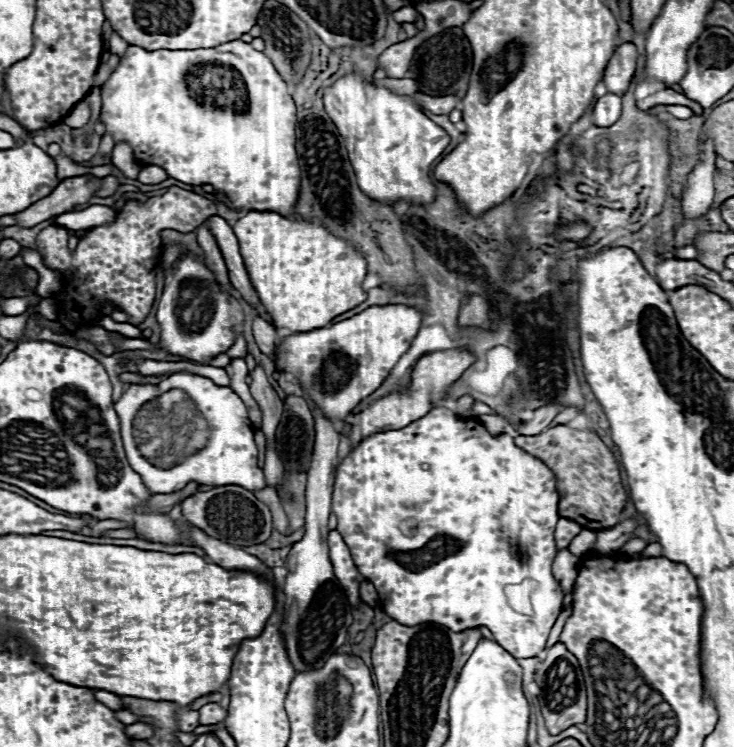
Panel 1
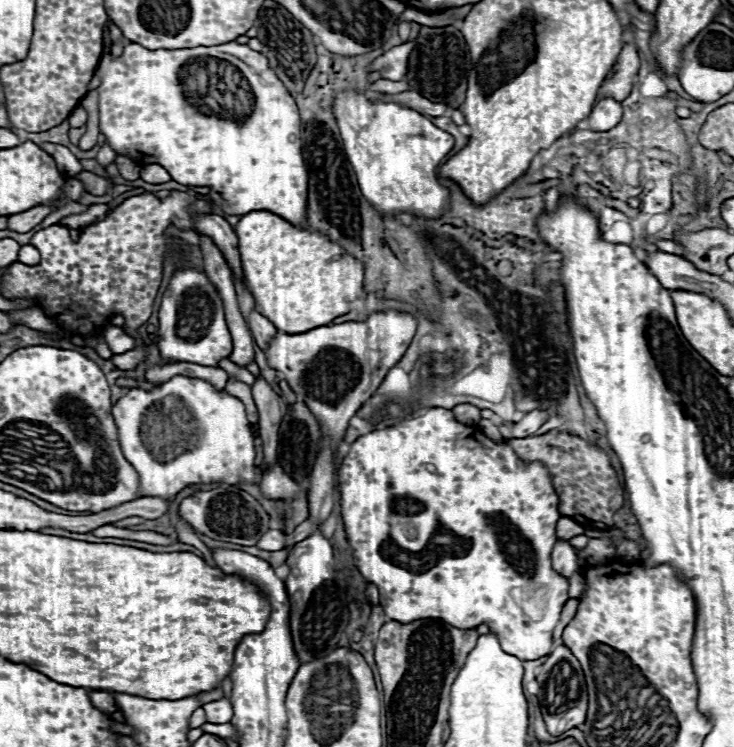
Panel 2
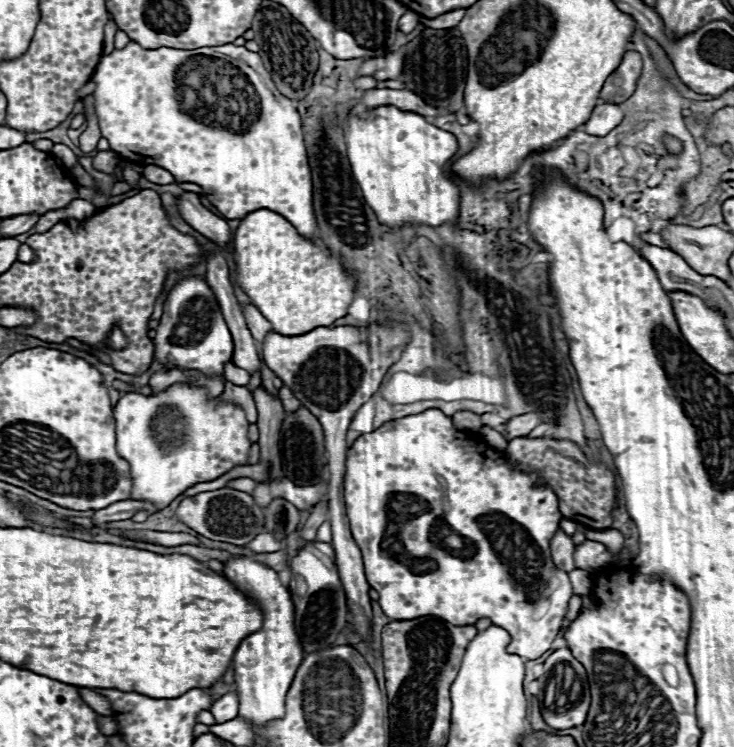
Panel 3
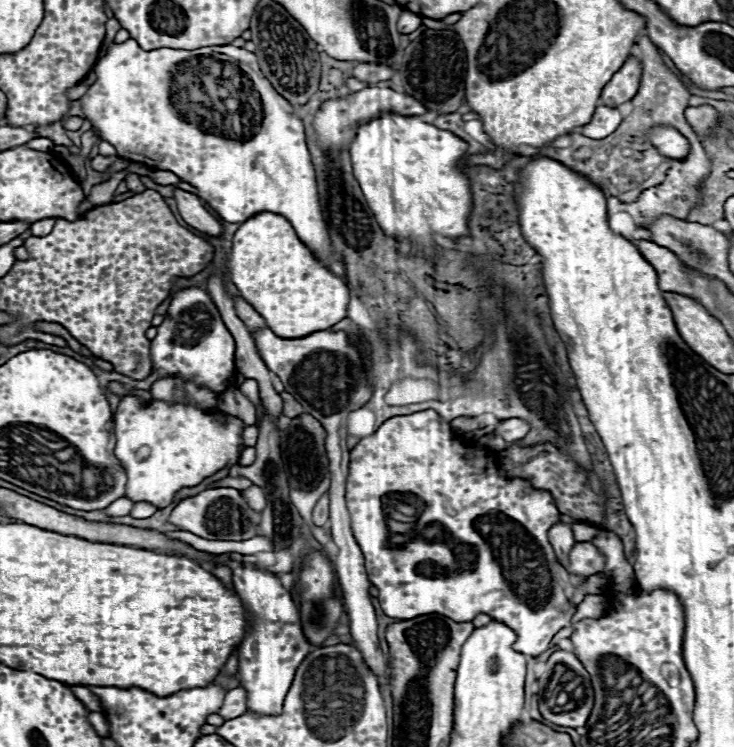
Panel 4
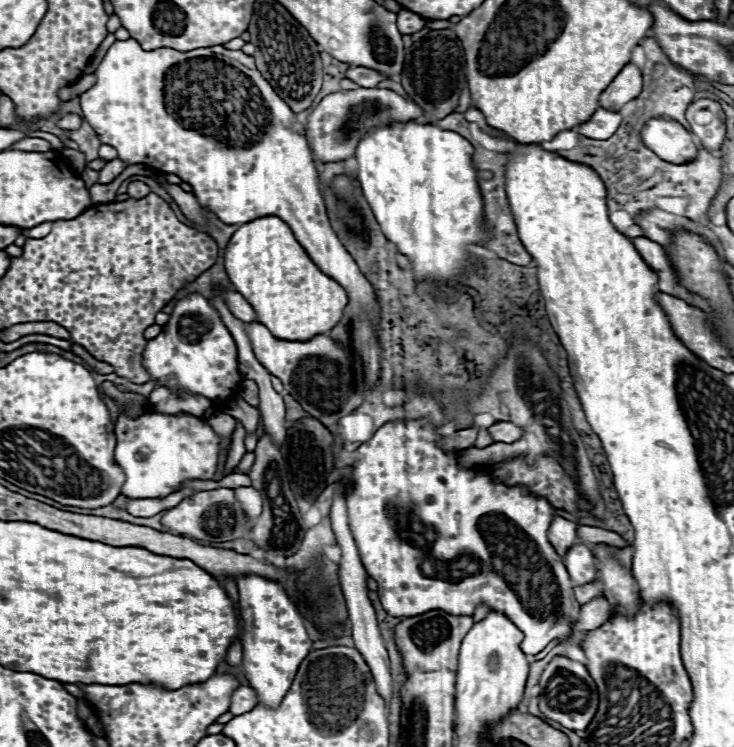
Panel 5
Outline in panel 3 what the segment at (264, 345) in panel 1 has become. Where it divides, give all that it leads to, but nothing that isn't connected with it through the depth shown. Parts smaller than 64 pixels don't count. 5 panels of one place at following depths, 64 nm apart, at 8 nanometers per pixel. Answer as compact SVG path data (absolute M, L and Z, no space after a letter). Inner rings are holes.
M250 304L250 306L244 306L242 312L244 312L246 324L248 324L254 340L256 340L258 344L262 344L264 338L266 338L266 334L272 332L272 324L270 324L270 322L256 310L256 306L252 306L252 304Z

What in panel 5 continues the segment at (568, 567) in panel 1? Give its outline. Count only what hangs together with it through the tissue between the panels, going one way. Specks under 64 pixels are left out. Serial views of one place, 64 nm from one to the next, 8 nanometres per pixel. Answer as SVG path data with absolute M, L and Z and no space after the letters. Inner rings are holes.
M556 516L548 528L548 540L562 558L574 546L574 538L576 538L576 524L562 516Z

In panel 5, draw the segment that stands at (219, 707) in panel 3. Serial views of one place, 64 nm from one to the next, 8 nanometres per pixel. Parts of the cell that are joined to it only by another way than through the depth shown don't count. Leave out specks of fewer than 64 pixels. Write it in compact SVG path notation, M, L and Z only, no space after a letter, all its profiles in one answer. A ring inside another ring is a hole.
M240 686L232 692L232 698L230 698L230 708L228 712L232 712L234 716L240 716L248 710L252 710L256 706L256 694L250 686Z

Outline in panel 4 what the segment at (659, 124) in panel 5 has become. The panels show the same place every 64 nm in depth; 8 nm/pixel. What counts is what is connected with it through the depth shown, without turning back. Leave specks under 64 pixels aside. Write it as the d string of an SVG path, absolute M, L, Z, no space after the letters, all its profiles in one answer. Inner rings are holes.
M658 126L650 132L650 140L652 144L660 150L660 154L680 160L688 154L688 140L676 132L674 128L666 128L666 126Z

